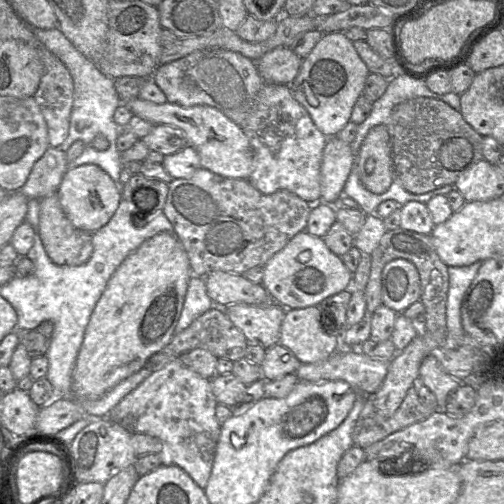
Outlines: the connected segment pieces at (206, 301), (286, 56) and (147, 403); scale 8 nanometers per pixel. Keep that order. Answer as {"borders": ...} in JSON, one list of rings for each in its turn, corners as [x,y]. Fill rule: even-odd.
{"borders":[[[[192,275],[188,281],[183,308],[174,334],[186,329],[197,317],[205,313],[213,305],[213,301],[207,294],[204,277]]],[[[278,47],[255,62],[265,83],[290,85],[299,73],[302,61],[288,47]]],[[[176,358],[154,370],[106,417],[132,433],[158,438],[162,443],[158,453],[162,465],[179,466],[200,488],[205,489],[221,431],[221,423],[215,415],[217,404],[210,379],[201,377]]]]}

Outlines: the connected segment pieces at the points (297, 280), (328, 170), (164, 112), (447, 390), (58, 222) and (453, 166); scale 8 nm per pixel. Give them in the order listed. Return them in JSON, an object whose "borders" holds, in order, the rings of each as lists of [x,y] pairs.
{"borders":[[[[301,231],[265,263],[262,286],[285,309],[300,309],[317,306],[325,298],[351,288],[352,278],[353,273],[342,258],[327,247],[323,238]]],[[[329,137],[321,162],[321,201],[331,204],[339,197],[352,165],[353,154],[350,143],[338,137]]],[[[139,97],[122,102],[134,116],[155,125],[170,125],[180,128],[186,135],[188,146],[198,153],[201,168],[227,178],[248,180],[253,170],[253,152],[248,137],[242,128],[214,107],[196,105],[183,107],[165,102],[155,104]]],[[[434,353],[429,354],[421,363],[419,382],[425,385],[436,397],[438,408],[444,410],[449,395],[461,385],[441,366]]],[[[58,191],[40,201],[39,234],[46,253],[58,266],[80,266],[92,256],[92,233],[72,225],[61,207]]],[[[415,97],[397,104],[392,109],[386,127],[391,138],[394,179],[413,194],[454,185],[464,171],[483,159],[483,136],[465,121],[460,111],[439,99]]]]}

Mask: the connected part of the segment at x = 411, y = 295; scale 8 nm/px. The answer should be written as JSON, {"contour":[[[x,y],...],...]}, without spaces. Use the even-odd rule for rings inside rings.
{"contour":[[[407,259],[389,261],[382,270],[382,303],[402,313],[420,300],[420,276],[416,266]]]}

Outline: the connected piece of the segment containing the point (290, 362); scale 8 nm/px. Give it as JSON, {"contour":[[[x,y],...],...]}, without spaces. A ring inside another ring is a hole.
{"contour":[[[277,343],[265,349],[265,357],[260,365],[261,378],[265,381],[279,379],[295,373],[301,364],[291,350]]]}

